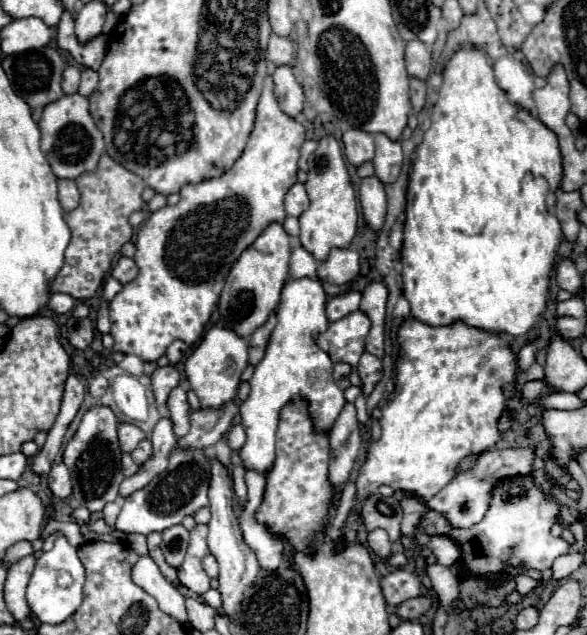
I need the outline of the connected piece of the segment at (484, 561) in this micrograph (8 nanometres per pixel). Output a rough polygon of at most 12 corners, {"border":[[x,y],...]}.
{"border":[[532,476],[496,484],[484,520],[446,534],[466,572],[496,580],[506,564],[546,570],[570,544],[550,536],[558,504]]}

